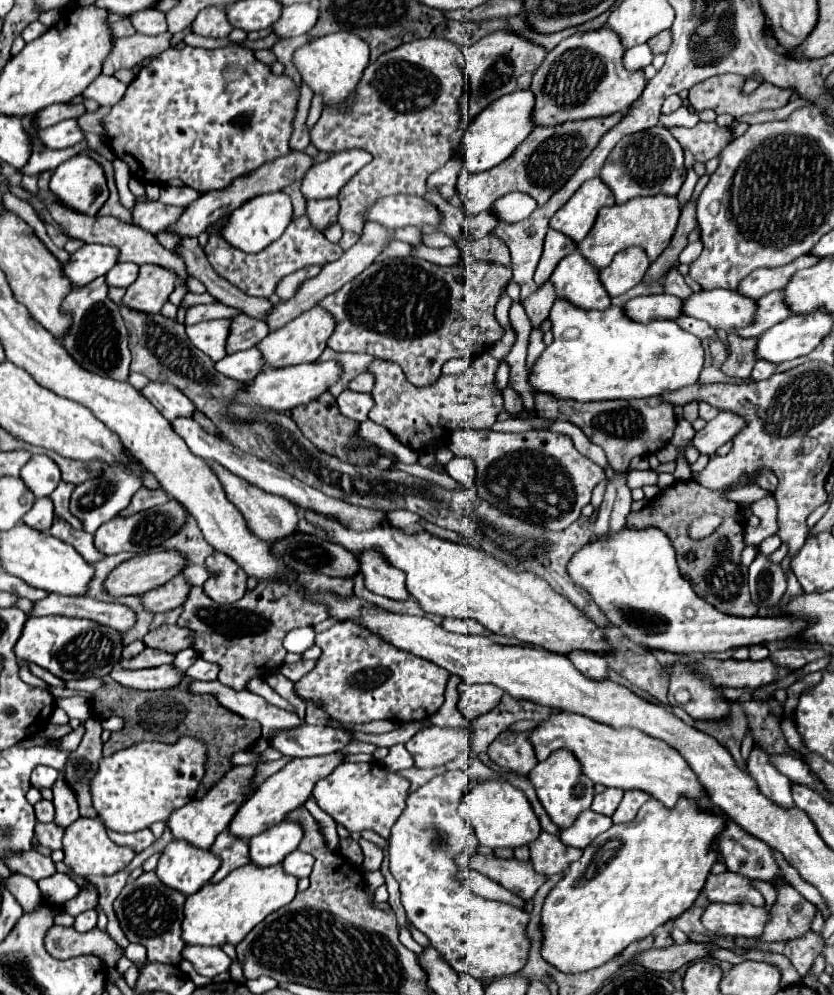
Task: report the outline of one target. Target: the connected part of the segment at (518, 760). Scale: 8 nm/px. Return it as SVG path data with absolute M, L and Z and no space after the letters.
M501 732L487 750L495 766L503 770L513 770L527 776L537 764L533 746L529 742L529 732Z

